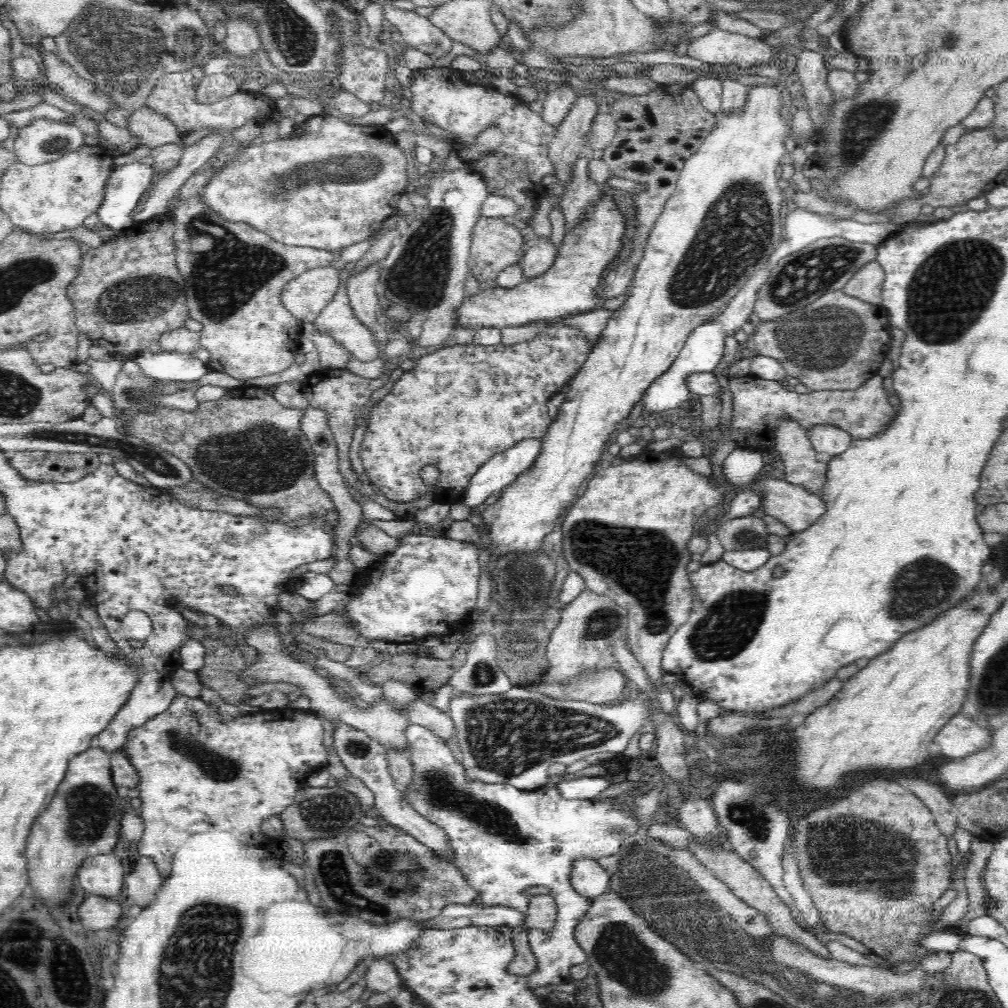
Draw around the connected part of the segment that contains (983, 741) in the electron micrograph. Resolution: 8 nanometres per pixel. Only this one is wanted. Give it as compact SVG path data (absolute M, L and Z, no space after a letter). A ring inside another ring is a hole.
M958 714L942 726L933 742L938 742L942 754L952 759L990 749L992 738L991 728L981 728L975 718L968 719Z

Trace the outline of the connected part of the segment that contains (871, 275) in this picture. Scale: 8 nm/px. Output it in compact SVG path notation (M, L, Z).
M877 261L868 262L854 273L854 276L841 288L841 291L864 302L880 305L885 276L886 273Z

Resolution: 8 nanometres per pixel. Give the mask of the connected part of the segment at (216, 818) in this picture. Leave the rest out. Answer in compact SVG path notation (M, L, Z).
M176 693L168 710L153 716L150 720L142 724L142 726L132 729L132 732L128 734L127 743L123 746L125 754L127 754L129 761L136 769L141 780L138 787L140 789L139 797L142 801L142 805L138 813L143 820L145 828L142 838L137 842L138 853L140 853L140 855L150 856L150 858L156 862L160 874L162 874L164 878L168 878L168 874L172 872L172 862L174 862L176 850L178 850L180 846L184 846L192 836L202 834L202 832L206 832L206 830L212 830L214 826L216 826L216 828L220 826L222 832L230 832L230 834L232 834L238 842L242 842L242 844L260 846L260 848L270 850L270 853L276 853L276 856L282 859L282 864L284 864L282 867L286 868L286 871L292 874L292 877L304 878L304 869L300 868L300 865L283 861L284 856L279 852L278 847L276 847L278 840L272 840L272 842L268 842L268 844L264 842L266 836L260 832L260 824L262 820L266 820L266 818L272 815L279 815L280 812L286 810L286 807L291 806L294 802L296 793L306 785L308 776L318 769L325 768L325 765L328 764L328 749L324 746L324 736L325 730L323 729L322 717L318 716L315 712L303 712L302 714L297 714L295 717L288 719L268 720L268 718L249 714L243 717L222 721L222 719L220 719L220 709L218 709L216 705L210 705L210 703L201 700L200 697L188 698L188 696L184 696L184 694Z

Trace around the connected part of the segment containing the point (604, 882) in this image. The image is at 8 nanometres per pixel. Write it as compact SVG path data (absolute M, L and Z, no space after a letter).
M576 858L570 872L570 882L574 890L584 898L594 899L608 890L610 877L597 860Z

